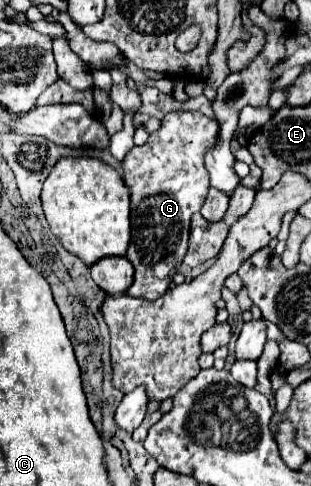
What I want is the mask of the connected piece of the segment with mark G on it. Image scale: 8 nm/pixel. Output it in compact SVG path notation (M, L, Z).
M172 111L144 145L134 147L124 157L122 171L132 191L132 239L126 257L134 265L134 281L126 295L158 299L166 293L188 249L190 217L200 211L208 195L210 181L204 169L204 153L216 135L214 119L192 111Z

